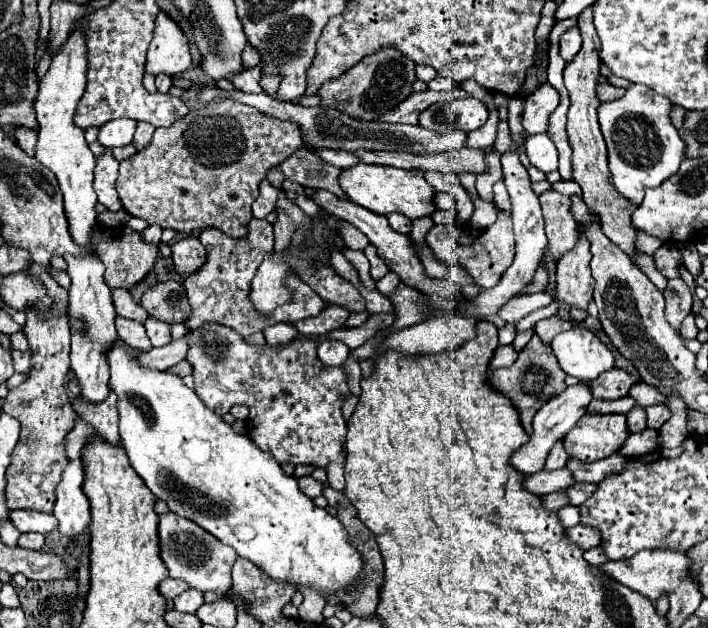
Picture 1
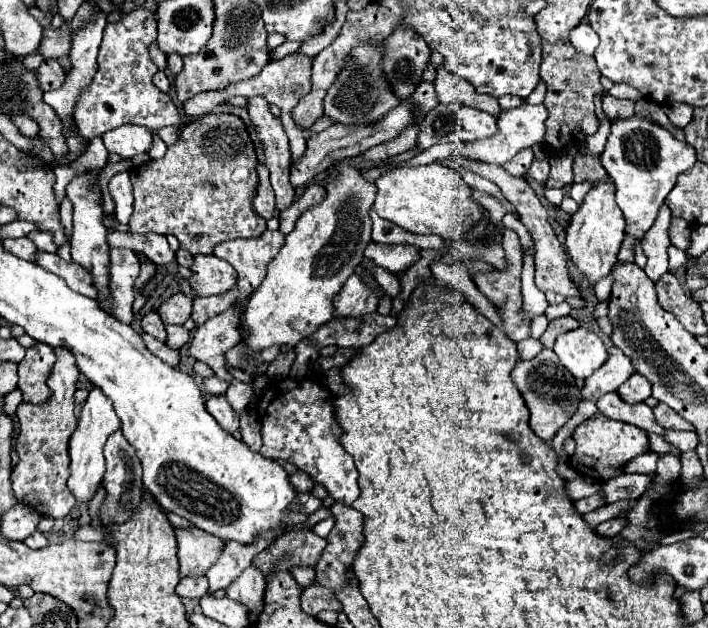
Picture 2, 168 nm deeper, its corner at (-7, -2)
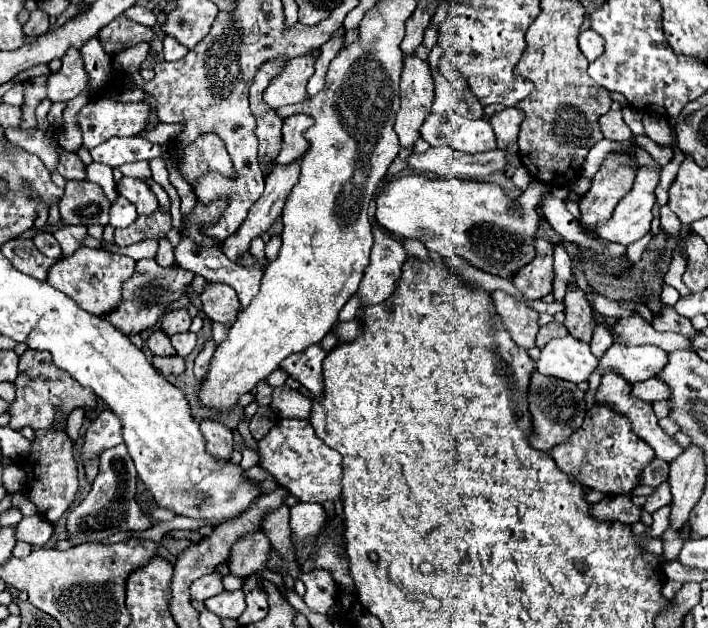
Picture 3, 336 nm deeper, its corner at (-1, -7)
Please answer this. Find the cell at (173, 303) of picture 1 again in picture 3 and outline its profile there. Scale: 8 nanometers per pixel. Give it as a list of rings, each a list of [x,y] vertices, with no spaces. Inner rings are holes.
[[[171,310],[161,320],[161,330],[167,336],[179,334],[179,332],[187,332],[189,326],[191,326],[191,316],[187,314],[187,310]]]

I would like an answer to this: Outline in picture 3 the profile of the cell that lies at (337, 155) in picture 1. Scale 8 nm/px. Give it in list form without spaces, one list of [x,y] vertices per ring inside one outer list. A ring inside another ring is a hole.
[[[409,54],[401,76],[401,110],[395,120],[401,148],[413,146],[419,138],[419,128],[431,110],[433,98],[433,76],[429,64],[415,54]]]

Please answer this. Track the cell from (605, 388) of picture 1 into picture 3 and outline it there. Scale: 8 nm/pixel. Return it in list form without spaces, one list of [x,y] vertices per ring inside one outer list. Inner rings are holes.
[[[655,378],[655,380],[645,380],[639,384],[633,384],[633,394],[635,394],[635,398],[645,400],[645,402],[657,402],[657,400],[669,400],[671,388],[661,378]]]

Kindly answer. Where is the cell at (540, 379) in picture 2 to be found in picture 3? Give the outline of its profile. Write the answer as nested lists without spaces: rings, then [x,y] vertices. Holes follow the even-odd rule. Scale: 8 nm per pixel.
[[[533,372],[529,386],[529,410],[533,414],[533,434],[529,436],[531,446],[541,452],[551,452],[557,444],[565,442],[567,436],[571,436],[581,428],[585,408],[587,408],[585,392],[581,392],[575,384]]]

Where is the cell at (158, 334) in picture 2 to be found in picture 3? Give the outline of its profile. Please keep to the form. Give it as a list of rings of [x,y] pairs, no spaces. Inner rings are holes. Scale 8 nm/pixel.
[[[155,330],[151,336],[149,336],[149,342],[147,342],[149,350],[155,354],[155,356],[175,356],[175,348],[171,346],[171,340],[167,334],[163,334],[161,330]]]

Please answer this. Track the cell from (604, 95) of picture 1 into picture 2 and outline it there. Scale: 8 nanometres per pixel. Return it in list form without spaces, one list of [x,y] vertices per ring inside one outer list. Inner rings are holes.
[[[603,95],[603,111],[609,115],[609,119],[619,119],[619,117],[629,117],[633,115],[635,101],[629,99],[617,99],[613,95]]]

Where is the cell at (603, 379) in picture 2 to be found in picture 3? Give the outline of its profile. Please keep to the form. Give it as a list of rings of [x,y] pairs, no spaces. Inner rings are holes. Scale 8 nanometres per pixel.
[[[613,344],[599,362],[599,370],[617,372],[627,382],[637,384],[655,378],[667,364],[667,352],[657,346]]]

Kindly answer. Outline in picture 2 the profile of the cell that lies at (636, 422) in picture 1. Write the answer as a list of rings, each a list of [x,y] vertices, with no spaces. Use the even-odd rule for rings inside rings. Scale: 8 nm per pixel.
[[[649,433],[649,441],[651,441],[651,451],[663,455],[663,453],[669,453],[671,451],[671,445],[657,433]]]

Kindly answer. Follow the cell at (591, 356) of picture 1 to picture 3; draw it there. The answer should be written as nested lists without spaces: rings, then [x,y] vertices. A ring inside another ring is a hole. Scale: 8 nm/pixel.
[[[565,336],[547,342],[537,360],[537,372],[579,384],[589,378],[597,364],[599,362],[591,354],[589,344],[583,344],[573,336]]]

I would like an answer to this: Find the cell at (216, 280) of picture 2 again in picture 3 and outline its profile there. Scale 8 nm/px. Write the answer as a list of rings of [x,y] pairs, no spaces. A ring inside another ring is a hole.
[[[207,284],[201,300],[203,300],[205,314],[211,320],[227,326],[231,326],[237,320],[239,312],[243,310],[235,290],[227,284]]]

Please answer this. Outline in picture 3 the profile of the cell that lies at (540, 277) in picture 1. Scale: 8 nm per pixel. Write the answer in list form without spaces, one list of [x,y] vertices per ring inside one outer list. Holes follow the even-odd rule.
[[[567,288],[567,294],[565,294],[565,326],[569,330],[569,334],[581,342],[591,342],[593,338],[593,332],[595,332],[595,318],[593,318],[593,312],[591,312],[591,306],[587,304],[585,300],[585,294],[583,290],[575,288],[575,290],[569,290]]]

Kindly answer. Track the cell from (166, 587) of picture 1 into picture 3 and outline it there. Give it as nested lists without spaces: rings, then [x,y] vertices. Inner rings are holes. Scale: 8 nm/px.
[[[217,572],[205,574],[203,578],[199,578],[191,584],[191,598],[193,600],[205,602],[207,598],[211,598],[215,594],[221,594],[221,592],[223,592],[223,578]]]

